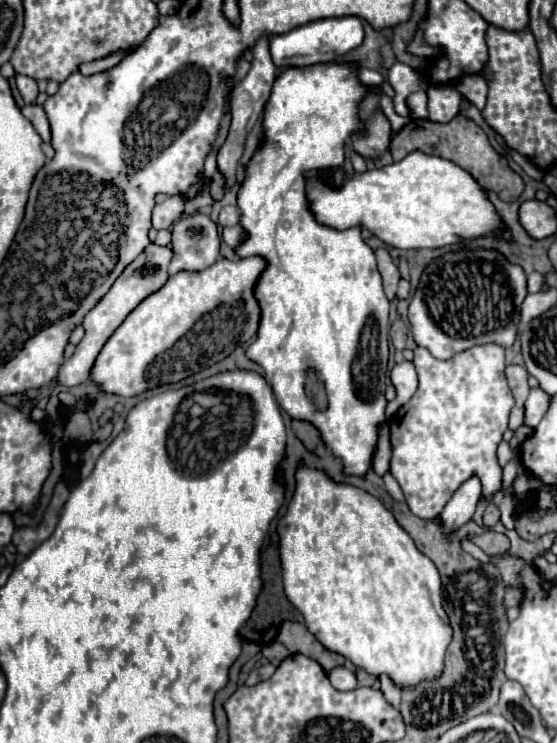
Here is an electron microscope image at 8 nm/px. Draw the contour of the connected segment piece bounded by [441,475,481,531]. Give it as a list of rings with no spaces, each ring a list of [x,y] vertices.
[[[473,475],[455,491],[455,495],[445,505],[445,509],[441,513],[445,531],[465,525],[473,517],[473,511],[475,511],[479,499],[481,499],[481,481],[477,475]]]

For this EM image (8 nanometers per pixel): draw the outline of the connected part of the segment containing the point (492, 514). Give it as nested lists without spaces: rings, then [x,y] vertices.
[[[489,503],[487,509],[485,509],[485,515],[483,515],[483,527],[491,529],[497,521],[499,521],[499,511],[497,511],[497,507],[493,503]]]

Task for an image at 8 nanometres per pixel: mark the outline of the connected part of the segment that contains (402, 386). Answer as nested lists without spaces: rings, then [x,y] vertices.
[[[403,361],[403,363],[397,363],[393,369],[391,369],[391,383],[395,387],[395,399],[387,403],[387,409],[385,409],[385,415],[391,419],[395,415],[395,411],[405,405],[415,389],[417,389],[417,373],[415,373],[415,367],[413,363],[409,361]]]

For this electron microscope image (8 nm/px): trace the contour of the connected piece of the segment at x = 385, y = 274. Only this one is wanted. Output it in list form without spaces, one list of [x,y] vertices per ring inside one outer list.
[[[385,247],[377,249],[375,255],[377,255],[377,267],[379,267],[379,273],[381,273],[381,277],[383,277],[383,289],[385,289],[387,297],[393,299],[395,293],[397,293],[399,277],[401,277],[401,275],[399,275],[399,269],[397,269],[397,265],[393,263],[393,259],[391,259],[391,255],[387,253]]]

